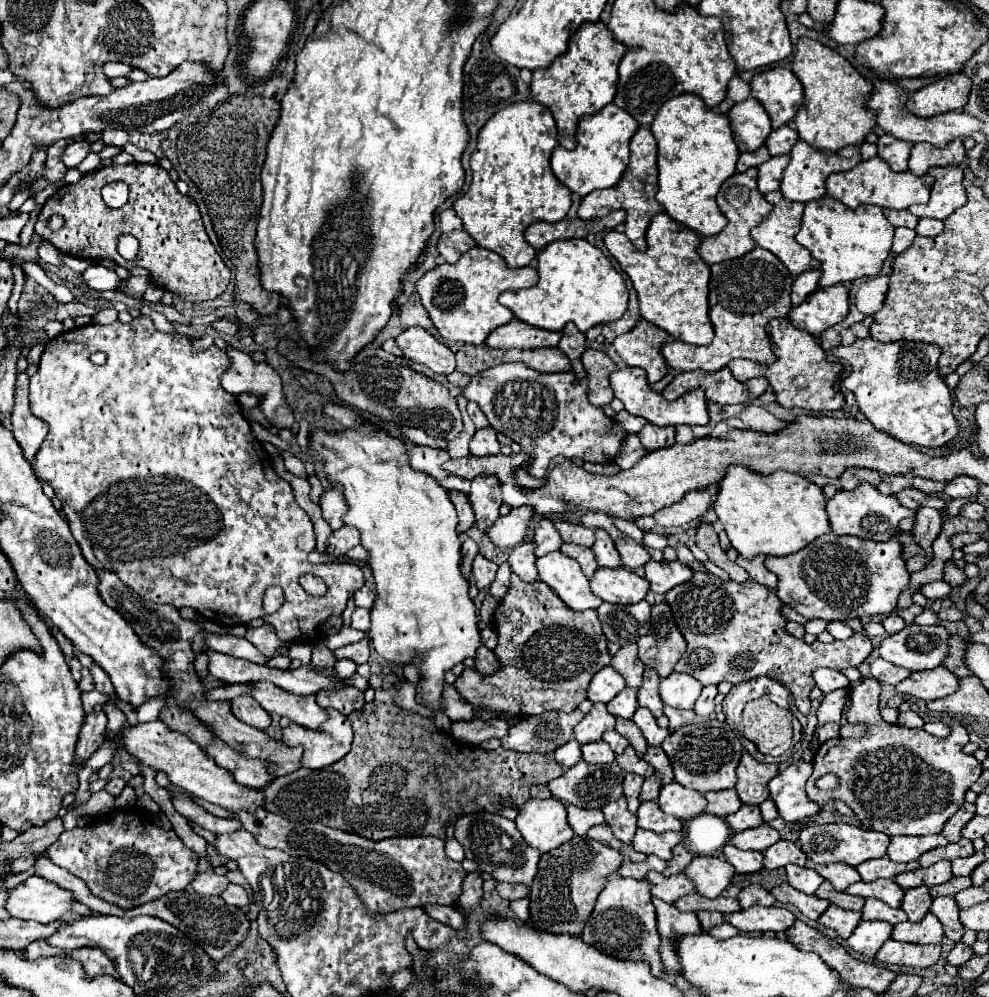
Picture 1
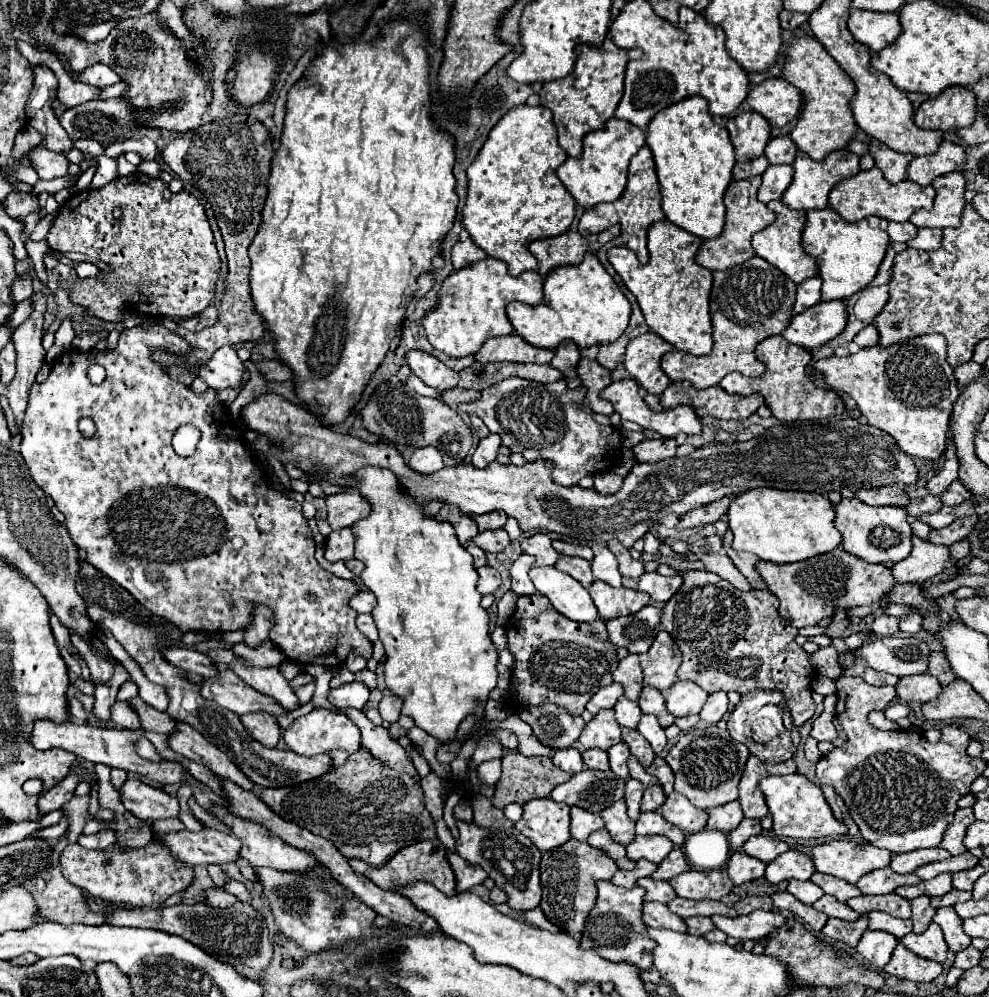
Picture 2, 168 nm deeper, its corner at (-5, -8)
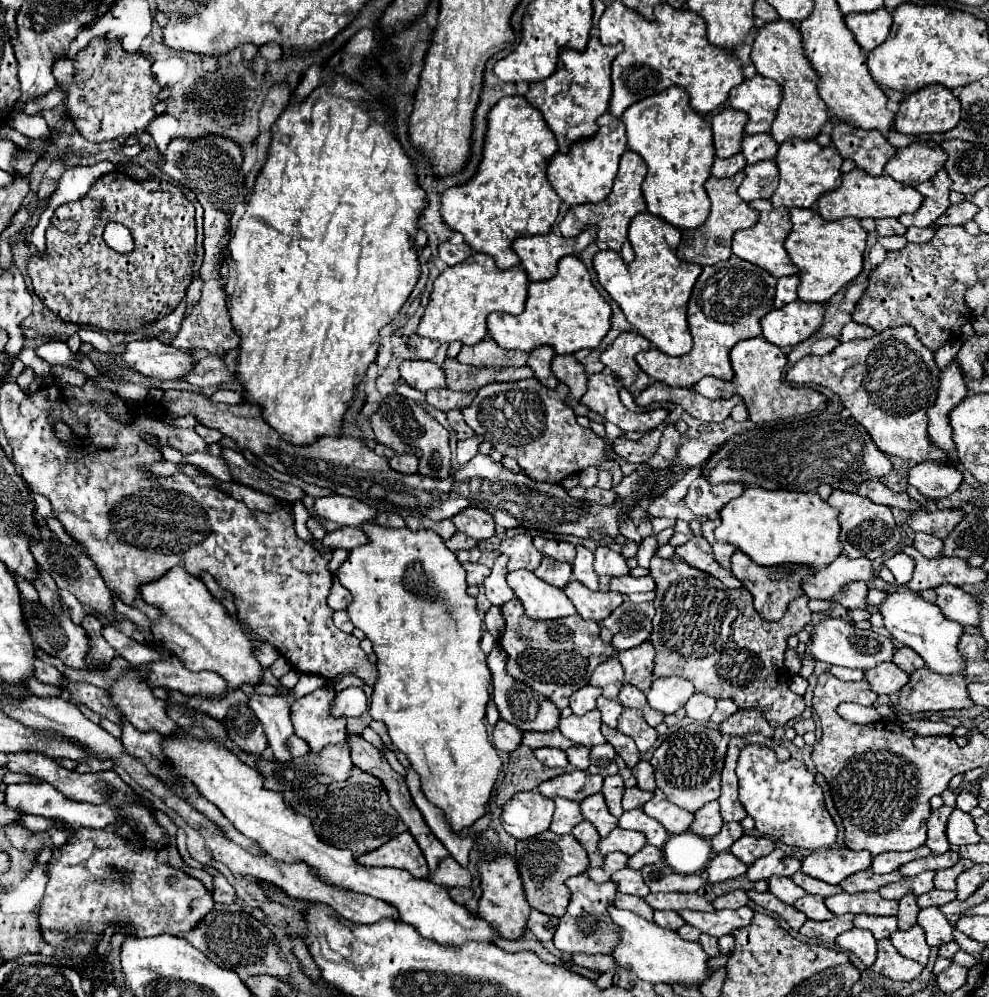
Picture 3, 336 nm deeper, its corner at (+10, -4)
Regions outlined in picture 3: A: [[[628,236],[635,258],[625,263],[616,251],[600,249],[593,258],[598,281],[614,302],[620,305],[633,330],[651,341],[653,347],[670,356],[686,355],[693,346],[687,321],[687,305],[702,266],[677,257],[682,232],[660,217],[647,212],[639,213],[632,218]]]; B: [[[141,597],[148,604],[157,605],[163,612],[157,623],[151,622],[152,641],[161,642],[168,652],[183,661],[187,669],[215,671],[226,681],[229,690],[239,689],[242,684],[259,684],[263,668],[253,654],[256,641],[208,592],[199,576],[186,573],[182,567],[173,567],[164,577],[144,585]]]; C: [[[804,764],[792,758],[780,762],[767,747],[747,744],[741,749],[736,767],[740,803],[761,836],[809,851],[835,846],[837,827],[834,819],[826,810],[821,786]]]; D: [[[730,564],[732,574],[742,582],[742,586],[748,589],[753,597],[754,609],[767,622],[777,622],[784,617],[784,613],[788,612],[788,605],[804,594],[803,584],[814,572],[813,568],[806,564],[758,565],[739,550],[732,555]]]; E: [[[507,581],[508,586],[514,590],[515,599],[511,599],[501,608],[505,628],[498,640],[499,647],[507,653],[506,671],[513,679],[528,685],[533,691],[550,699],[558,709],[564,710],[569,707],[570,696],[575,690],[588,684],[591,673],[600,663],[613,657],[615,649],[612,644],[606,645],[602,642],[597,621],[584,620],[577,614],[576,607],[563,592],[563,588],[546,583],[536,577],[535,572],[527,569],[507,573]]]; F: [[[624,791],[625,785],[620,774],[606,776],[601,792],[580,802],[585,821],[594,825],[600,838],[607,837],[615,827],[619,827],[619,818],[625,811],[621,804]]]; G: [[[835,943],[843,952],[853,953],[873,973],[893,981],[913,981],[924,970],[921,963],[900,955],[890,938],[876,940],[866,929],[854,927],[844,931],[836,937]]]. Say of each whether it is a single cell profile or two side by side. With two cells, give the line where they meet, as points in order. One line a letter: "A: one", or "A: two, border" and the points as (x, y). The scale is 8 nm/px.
A: one
B: one
C: one
D: one
E: two, border (515, 598), (523, 605), (525, 614), (532, 618), (559, 618), (576, 614)
F: two, border (601, 791), (608, 810), (618, 818)
G: two, border (877, 940), (876, 957), (871, 967)

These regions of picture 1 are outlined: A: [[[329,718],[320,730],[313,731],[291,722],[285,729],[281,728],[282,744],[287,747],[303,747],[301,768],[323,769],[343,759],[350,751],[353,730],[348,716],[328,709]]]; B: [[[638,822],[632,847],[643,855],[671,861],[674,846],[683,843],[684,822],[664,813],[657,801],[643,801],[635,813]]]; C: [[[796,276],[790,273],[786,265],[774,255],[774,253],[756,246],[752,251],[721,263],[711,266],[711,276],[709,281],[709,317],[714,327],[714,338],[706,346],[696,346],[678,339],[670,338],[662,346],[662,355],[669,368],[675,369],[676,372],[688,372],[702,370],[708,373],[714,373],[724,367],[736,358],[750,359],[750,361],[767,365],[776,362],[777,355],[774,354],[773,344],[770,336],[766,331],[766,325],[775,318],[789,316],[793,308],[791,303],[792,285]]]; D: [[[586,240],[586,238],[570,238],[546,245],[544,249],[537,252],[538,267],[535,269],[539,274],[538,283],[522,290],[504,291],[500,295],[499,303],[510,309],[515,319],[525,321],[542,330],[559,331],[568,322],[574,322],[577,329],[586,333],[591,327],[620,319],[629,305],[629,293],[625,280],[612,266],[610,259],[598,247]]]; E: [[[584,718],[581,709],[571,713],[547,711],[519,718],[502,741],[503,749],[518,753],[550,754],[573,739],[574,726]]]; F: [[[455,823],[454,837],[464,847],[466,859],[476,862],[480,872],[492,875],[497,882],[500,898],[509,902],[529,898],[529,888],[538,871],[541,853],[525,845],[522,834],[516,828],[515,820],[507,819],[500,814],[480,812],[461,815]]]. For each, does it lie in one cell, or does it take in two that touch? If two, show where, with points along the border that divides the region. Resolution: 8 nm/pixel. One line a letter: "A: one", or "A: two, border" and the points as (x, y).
A: one
B: two, border (639, 828), (656, 832), (665, 830), (683, 832)
C: one
D: one
E: one
F: two, border (497, 882), (523, 883), (528, 888)

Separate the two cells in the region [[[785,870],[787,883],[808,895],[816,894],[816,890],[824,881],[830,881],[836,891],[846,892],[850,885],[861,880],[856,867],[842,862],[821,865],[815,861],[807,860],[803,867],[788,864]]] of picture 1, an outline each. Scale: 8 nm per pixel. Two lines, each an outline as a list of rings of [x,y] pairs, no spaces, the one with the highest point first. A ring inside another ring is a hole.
[[[807,860],[805,866],[817,871],[819,875],[824,877],[825,881],[830,881],[836,891],[846,892],[850,885],[861,880],[856,867],[846,863],[835,862],[821,865],[815,861]]]
[[[788,864],[785,867],[787,874],[787,883],[790,883],[794,889],[807,893],[808,895],[816,894],[818,887],[825,881],[822,875],[819,875],[814,869],[806,866]]]

